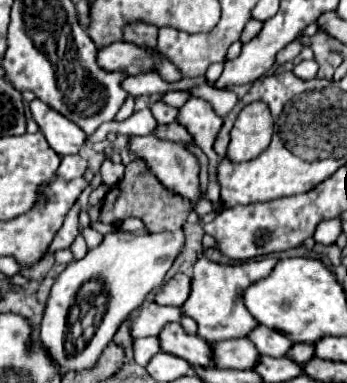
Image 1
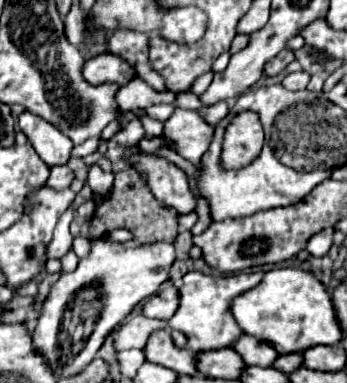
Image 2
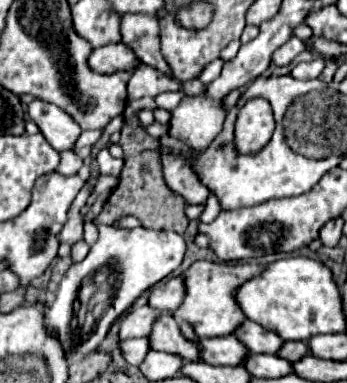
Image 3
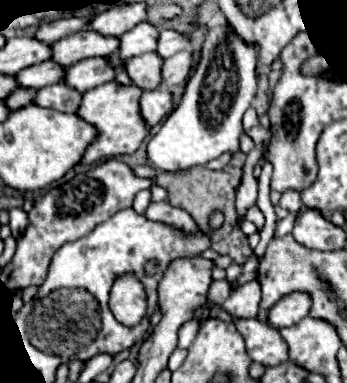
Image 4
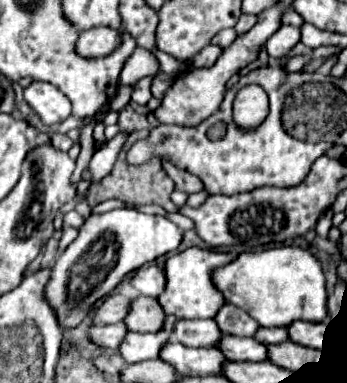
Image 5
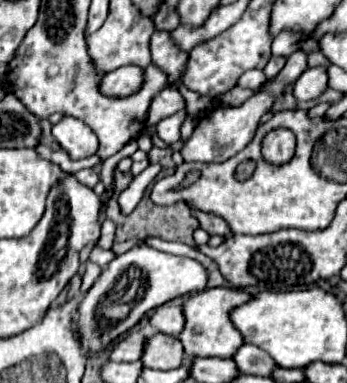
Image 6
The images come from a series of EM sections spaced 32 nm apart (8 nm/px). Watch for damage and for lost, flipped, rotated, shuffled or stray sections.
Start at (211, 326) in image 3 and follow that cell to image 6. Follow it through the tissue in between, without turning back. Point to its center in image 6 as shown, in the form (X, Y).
(209, 333)

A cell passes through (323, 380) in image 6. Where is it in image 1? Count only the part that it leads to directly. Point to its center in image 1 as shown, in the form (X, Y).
(335, 349)

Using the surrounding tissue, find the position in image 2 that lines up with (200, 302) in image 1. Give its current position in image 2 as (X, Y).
(190, 313)

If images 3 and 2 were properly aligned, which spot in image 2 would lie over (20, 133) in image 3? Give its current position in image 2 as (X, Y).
(10, 145)

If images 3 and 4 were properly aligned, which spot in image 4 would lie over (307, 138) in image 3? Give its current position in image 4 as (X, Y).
(73, 303)

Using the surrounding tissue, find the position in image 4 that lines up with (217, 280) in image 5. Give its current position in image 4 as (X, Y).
(95, 129)

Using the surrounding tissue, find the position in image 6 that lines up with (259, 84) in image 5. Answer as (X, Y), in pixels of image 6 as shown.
(287, 126)

